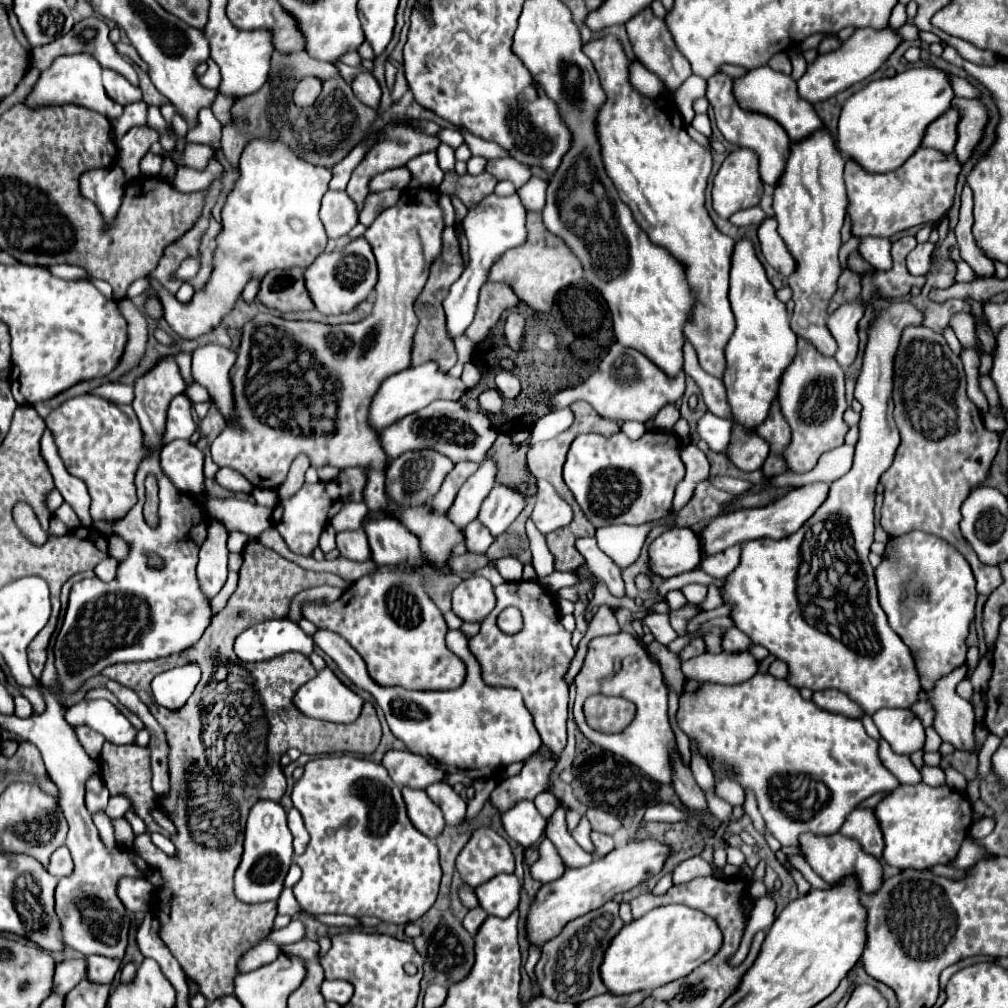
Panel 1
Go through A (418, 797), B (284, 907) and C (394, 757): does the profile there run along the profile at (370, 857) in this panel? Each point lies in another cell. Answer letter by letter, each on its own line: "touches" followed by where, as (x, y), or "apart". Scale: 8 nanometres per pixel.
A: touches (410, 818)
B: touches (297, 901)
C: touches (390, 776)

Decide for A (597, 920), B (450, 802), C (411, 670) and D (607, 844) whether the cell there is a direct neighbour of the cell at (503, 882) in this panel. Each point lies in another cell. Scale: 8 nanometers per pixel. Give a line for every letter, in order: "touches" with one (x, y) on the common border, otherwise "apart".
A: apart
B: apart
C: apart
D: apart

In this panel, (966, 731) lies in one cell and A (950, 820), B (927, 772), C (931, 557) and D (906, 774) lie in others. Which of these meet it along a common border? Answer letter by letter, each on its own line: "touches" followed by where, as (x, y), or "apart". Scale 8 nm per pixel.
A: apart
B: apart
C: touches (945, 674)
D: apart

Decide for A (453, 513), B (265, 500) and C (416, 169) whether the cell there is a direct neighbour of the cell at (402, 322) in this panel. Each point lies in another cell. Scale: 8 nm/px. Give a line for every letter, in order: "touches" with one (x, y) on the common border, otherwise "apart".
A: touches (452, 522)
B: touches (265, 488)
C: touches (422, 187)

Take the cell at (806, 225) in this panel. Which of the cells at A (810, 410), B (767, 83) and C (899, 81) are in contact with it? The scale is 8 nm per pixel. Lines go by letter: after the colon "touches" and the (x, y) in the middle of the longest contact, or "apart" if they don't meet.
A: touches (814, 346)
B: touches (807, 135)
C: touches (838, 148)

